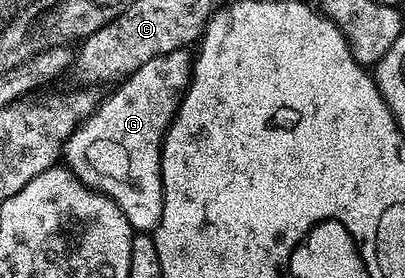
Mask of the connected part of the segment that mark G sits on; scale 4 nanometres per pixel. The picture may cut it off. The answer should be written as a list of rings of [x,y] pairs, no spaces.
[[[185,48],[151,58],[122,79],[116,85],[117,92],[106,100],[104,97],[65,143],[64,167],[84,184],[99,186],[110,196],[134,233],[152,233],[163,214],[161,142],[189,86],[192,70],[193,56]]]

